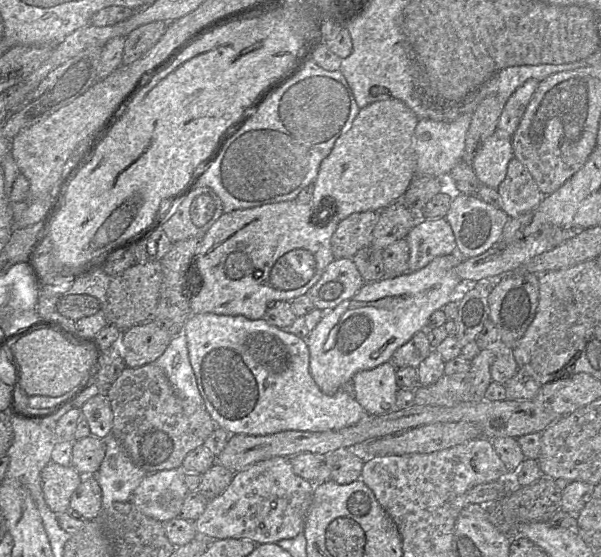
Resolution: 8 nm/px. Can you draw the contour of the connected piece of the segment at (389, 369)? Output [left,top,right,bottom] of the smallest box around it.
[351,361,397,415]

